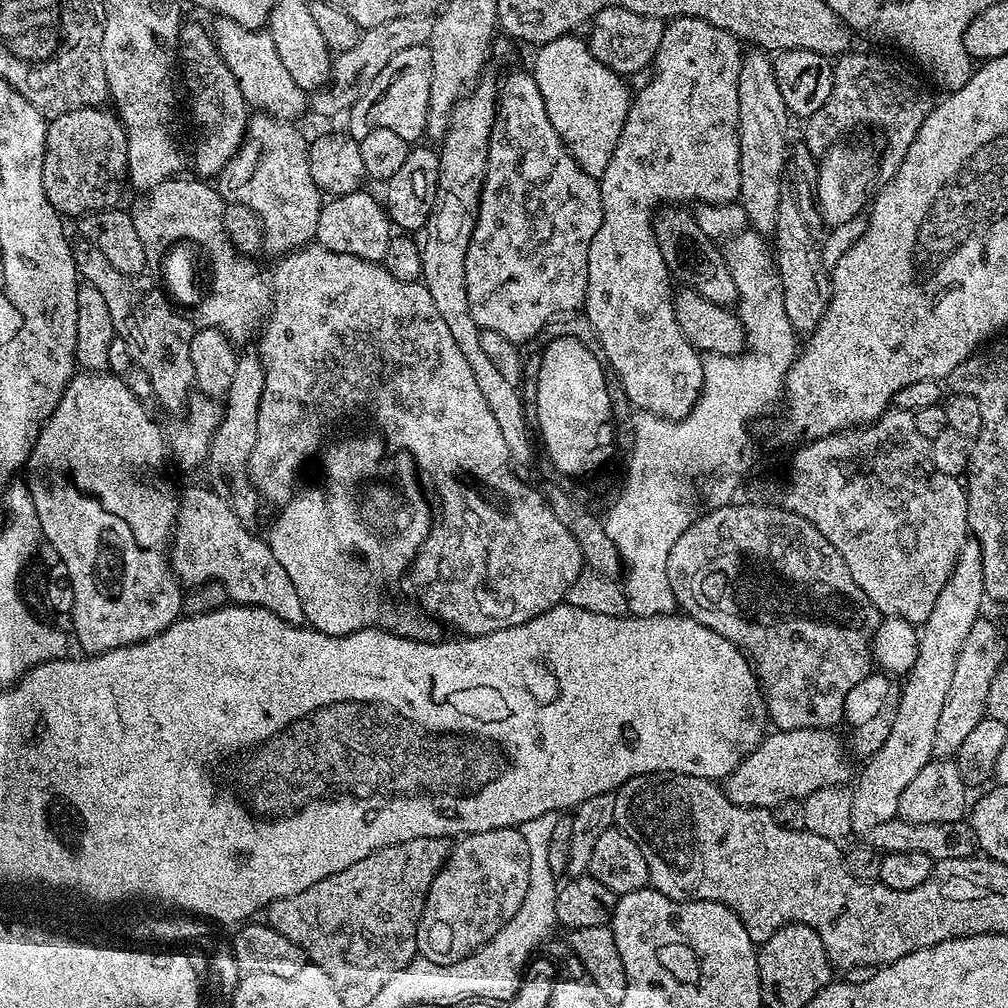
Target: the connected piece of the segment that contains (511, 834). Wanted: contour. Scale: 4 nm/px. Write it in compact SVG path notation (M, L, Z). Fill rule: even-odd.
M519 827L470 832L459 837L451 845L447 860L438 870L426 894L422 918L416 931L419 959L450 966L454 962L462 962L462 958L474 954L484 944L489 944L494 934L502 931L506 922L510 922L510 918L518 914L518 906L522 906L522 898L526 898L526 886L529 882L530 851Z

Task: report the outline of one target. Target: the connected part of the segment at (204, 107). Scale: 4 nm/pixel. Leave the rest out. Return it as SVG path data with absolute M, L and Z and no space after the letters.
M185 23L180 30L179 51L188 52L188 76L196 80L192 84L192 116L200 123L200 145L196 148L195 175L200 178L216 178L244 143L250 106L242 90L238 90L238 82L230 66L226 66L207 27Z

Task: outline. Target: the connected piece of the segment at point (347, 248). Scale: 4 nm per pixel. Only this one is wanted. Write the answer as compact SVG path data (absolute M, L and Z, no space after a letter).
M361 190L331 197L321 207L315 243L338 254L350 254L354 258L380 262L386 254L386 246L390 246L392 235L394 228L388 219L385 205L381 201L379 204L368 190Z

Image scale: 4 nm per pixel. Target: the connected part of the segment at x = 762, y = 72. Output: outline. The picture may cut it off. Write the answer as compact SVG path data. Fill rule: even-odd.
M763 50L748 51L743 53L740 61L740 73L738 74L738 118L740 119L740 194L738 201L739 204L745 208L749 225L761 234L771 234L776 225L776 219L778 218L778 202L780 201L782 191L782 185L780 185L780 183L782 183L783 180L785 183L786 165L790 160L790 139L788 140L788 120L790 121L790 113L786 106L786 101L782 99L782 90L778 88L778 78L774 76L774 66L772 65L773 57Z

